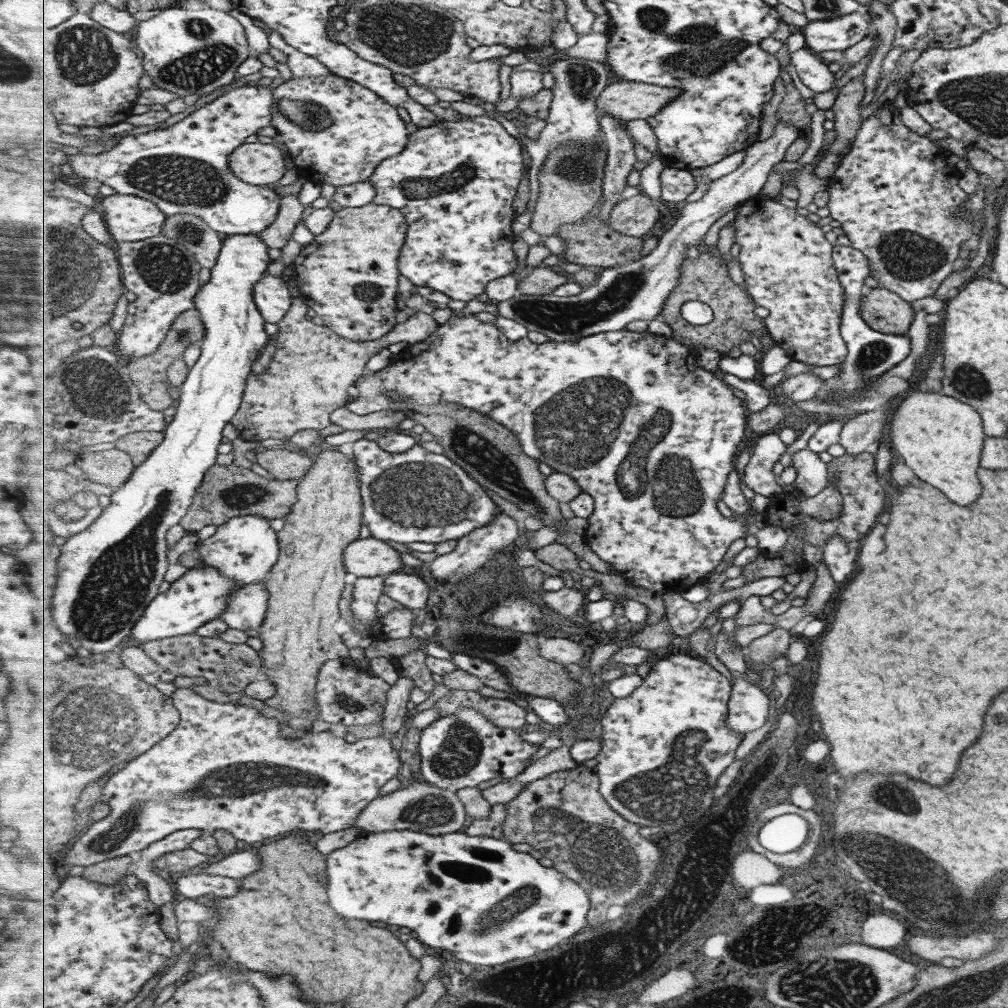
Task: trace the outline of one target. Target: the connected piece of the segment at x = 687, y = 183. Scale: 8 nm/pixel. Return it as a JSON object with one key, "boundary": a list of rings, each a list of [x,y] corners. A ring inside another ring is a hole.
{"boundary":[[[668,167],[662,173],[661,179],[663,180],[663,196],[661,200],[684,202],[698,188],[696,176],[688,169]]]}

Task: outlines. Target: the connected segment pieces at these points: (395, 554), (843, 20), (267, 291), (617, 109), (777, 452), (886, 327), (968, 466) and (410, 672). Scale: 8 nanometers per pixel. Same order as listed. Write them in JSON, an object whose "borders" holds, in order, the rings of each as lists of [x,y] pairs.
{"borders":[[[[373,536],[356,541],[345,554],[351,577],[387,577],[402,568],[400,551]]],[[[852,12],[830,20],[808,21],[801,32],[806,46],[817,52],[845,51],[868,35],[869,28],[866,14]]],[[[283,276],[266,277],[258,282],[256,287],[256,300],[259,310],[265,315],[265,320],[276,325],[285,321],[286,315],[293,310],[294,300],[290,292],[290,284],[286,285]]],[[[620,80],[606,88],[597,104],[602,116],[613,114],[627,122],[662,113],[662,109],[680,95],[685,95],[683,88]]],[[[770,432],[759,435],[755,444],[755,452],[745,468],[743,482],[757,494],[763,494],[772,498],[782,493],[780,484],[776,481],[774,468],[780,462],[784,454],[788,454],[790,445],[784,442],[780,432]]],[[[878,287],[866,288],[862,304],[862,317],[868,327],[882,334],[898,334],[907,336],[912,324],[914,310],[911,303],[906,302],[898,294]]],[[[909,389],[906,395],[901,395],[892,405],[892,412],[889,416],[890,448],[898,452],[904,460],[904,464],[924,482],[932,484],[934,488],[942,490],[952,502],[960,506],[972,504],[980,492],[982,486],[978,482],[977,468],[979,466],[981,452],[985,441],[983,422],[975,408],[958,402],[956,398],[950,398],[941,392],[922,392]]],[[[418,650],[393,659],[392,662],[398,666],[400,674],[409,676],[412,680],[416,681],[417,686],[423,691],[431,693],[436,688],[436,680],[434,680],[434,672],[426,664],[426,660],[428,660],[426,652]]]]}

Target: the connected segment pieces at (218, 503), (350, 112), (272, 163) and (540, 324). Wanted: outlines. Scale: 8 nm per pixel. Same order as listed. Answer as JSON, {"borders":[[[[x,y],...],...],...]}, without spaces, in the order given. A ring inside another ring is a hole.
{"borders":[[[[234,464],[230,466],[216,465],[210,469],[205,484],[201,486],[189,513],[181,522],[189,532],[197,532],[215,524],[221,527],[233,518],[246,515],[261,515],[264,518],[283,518],[293,511],[300,500],[299,486],[301,480],[285,480],[265,478],[252,469],[242,468]]],[[[334,73],[292,78],[276,88],[275,95],[273,126],[282,132],[299,174],[310,181],[330,182],[336,188],[368,182],[386,159],[404,152],[412,138],[397,107],[370,87]],[[283,98],[316,101],[332,113],[335,123],[327,130],[306,130],[279,110]]],[[[274,142],[246,143],[232,154],[232,170],[246,182],[261,187],[280,182],[288,170],[288,160]]],[[[779,121],[774,135],[746,150],[748,155],[733,173],[716,179],[699,201],[688,203],[682,210],[678,224],[663,236],[654,251],[638,262],[606,268],[599,284],[578,296],[520,293],[498,304],[499,314],[521,323],[529,331],[538,331],[558,342],[580,342],[582,338],[596,334],[625,330],[626,326],[637,320],[651,323],[661,318],[668,298],[682,286],[682,266],[686,263],[690,246],[699,248],[716,222],[737,208],[740,202],[766,193],[774,166],[786,158],[788,148],[800,138],[800,134],[794,125]]]]}

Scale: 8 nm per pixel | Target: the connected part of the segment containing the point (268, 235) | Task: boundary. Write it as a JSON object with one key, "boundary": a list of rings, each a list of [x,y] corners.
{"boundary":[[[298,193],[283,197],[281,211],[279,212],[276,222],[260,233],[260,236],[271,246],[271,248],[286,248],[289,238],[294,236],[294,230],[298,228],[304,210],[305,204],[300,203]]]}

